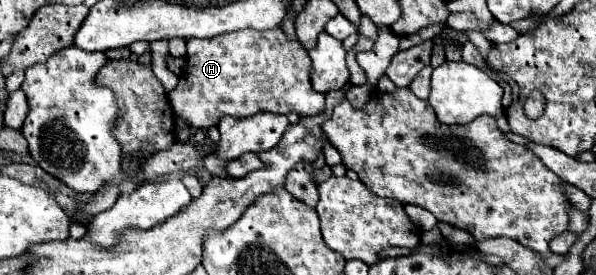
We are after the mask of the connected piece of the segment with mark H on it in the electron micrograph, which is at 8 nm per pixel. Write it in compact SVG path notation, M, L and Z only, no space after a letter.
M281 27L275 31L237 31L211 39L187 41L187 75L167 93L177 117L191 127L209 129L221 117L249 117L261 111L297 113L311 117L323 113L325 95L313 91L309 81L311 59L299 41L287 41Z

